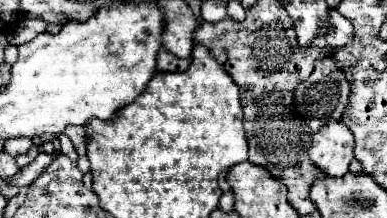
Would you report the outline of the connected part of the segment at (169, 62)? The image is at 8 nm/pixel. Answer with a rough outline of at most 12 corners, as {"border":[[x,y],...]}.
{"border":[[159,51],[157,71],[177,73],[189,67],[191,59],[179,59],[173,53]]}

